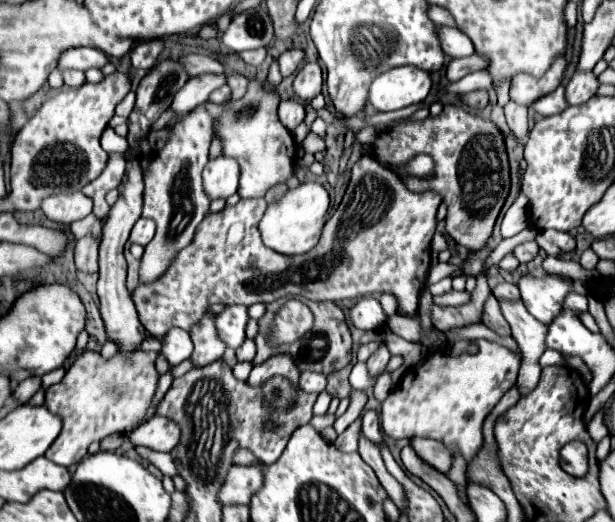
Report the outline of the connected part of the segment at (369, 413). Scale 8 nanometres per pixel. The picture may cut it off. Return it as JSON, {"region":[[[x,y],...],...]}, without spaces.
{"region":[[[368,408],[362,416],[362,432],[368,440],[382,444],[382,434],[380,434],[380,426],[378,426],[378,414],[374,408]]]}

